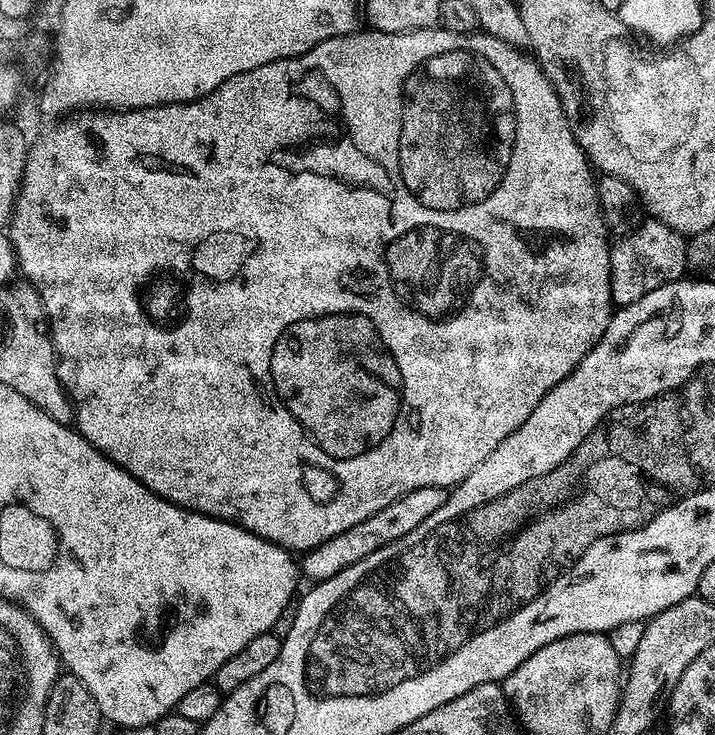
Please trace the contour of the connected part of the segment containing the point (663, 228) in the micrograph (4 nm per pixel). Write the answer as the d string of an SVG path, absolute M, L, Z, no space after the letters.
M645 219L631 232L621 235L612 249L612 302L623 306L638 302L650 290L681 279L688 268L688 240L684 233L666 226L661 220Z

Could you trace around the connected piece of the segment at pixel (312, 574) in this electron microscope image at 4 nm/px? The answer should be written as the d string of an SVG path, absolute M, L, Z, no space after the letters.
M422 486L418 490L410 490L402 498L390 502L390 506L385 506L383 510L378 510L378 514L370 514L366 522L358 522L358 526L350 526L350 530L342 530L342 534L334 534L334 538L329 538L327 542L322 542L322 546L314 546L302 556L302 572L305 577L309 576L309 581L319 582L326 578L334 578L334 574L342 574L346 566L354 566L354 562L362 562L374 550L382 546L390 546L398 542L398 538L406 538L410 530L418 530L430 514L436 513L446 502L449 489L438 486Z

